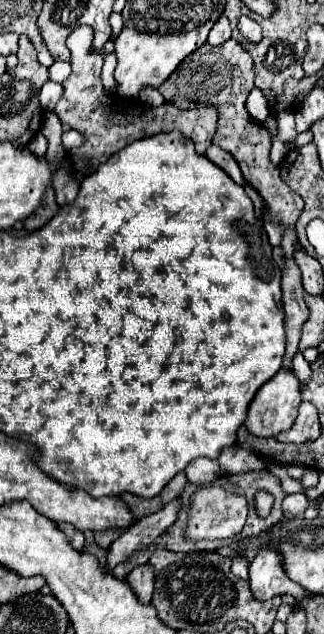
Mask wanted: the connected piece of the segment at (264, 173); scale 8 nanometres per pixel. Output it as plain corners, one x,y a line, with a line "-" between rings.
232,38
220,46
200,46
170,74
170,78
160,86
160,94
166,102
174,102
178,108
194,108
194,106
216,106
218,108
218,130
214,136
214,144
224,148
238,162
244,180
264,198
270,206
270,222
264,222
270,244
280,244
282,222
294,226
298,216
304,210
304,202
298,194
294,194
280,178
278,168
270,162
270,134
266,128
252,120
246,110
246,98
254,88
254,62
246,50
242,50

